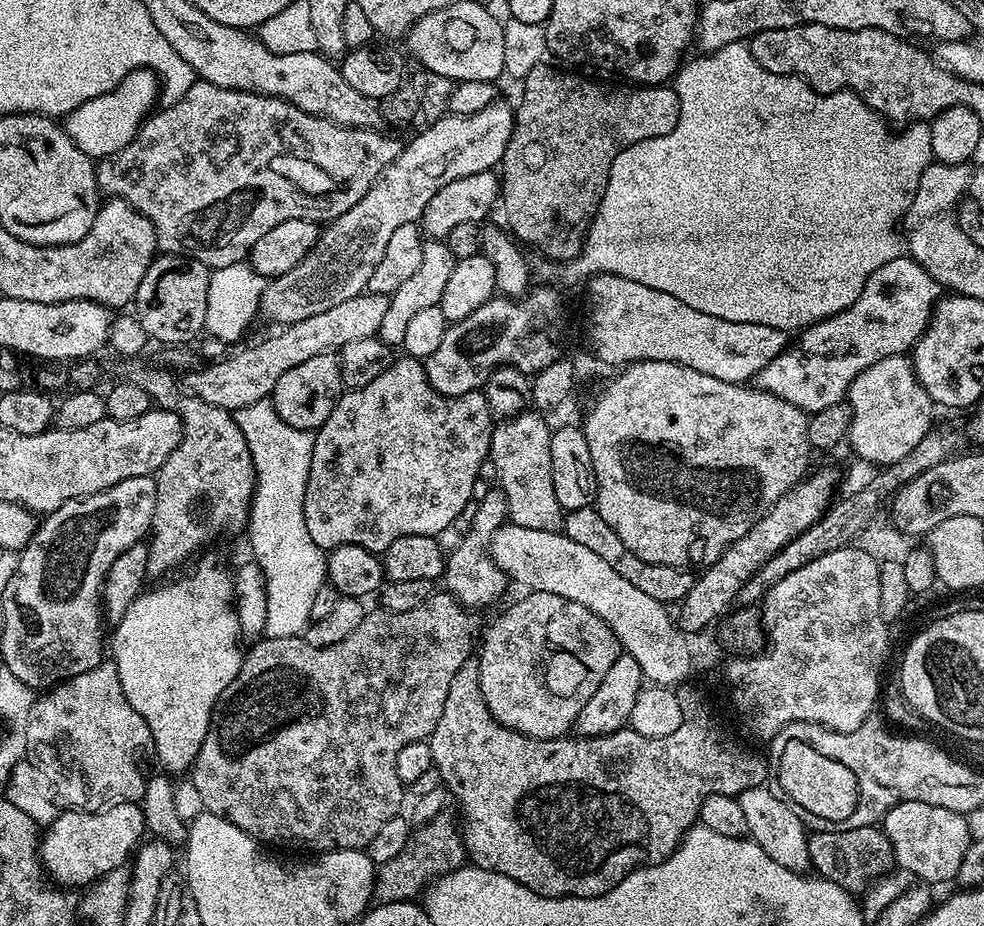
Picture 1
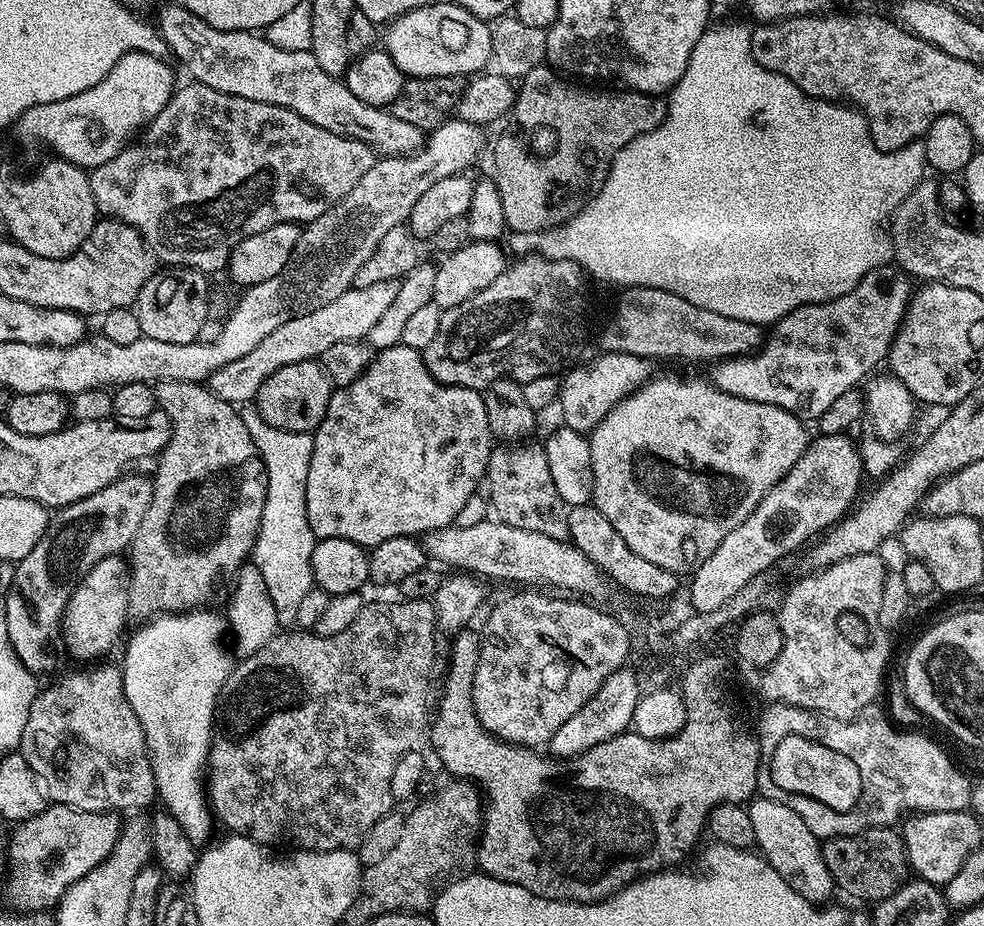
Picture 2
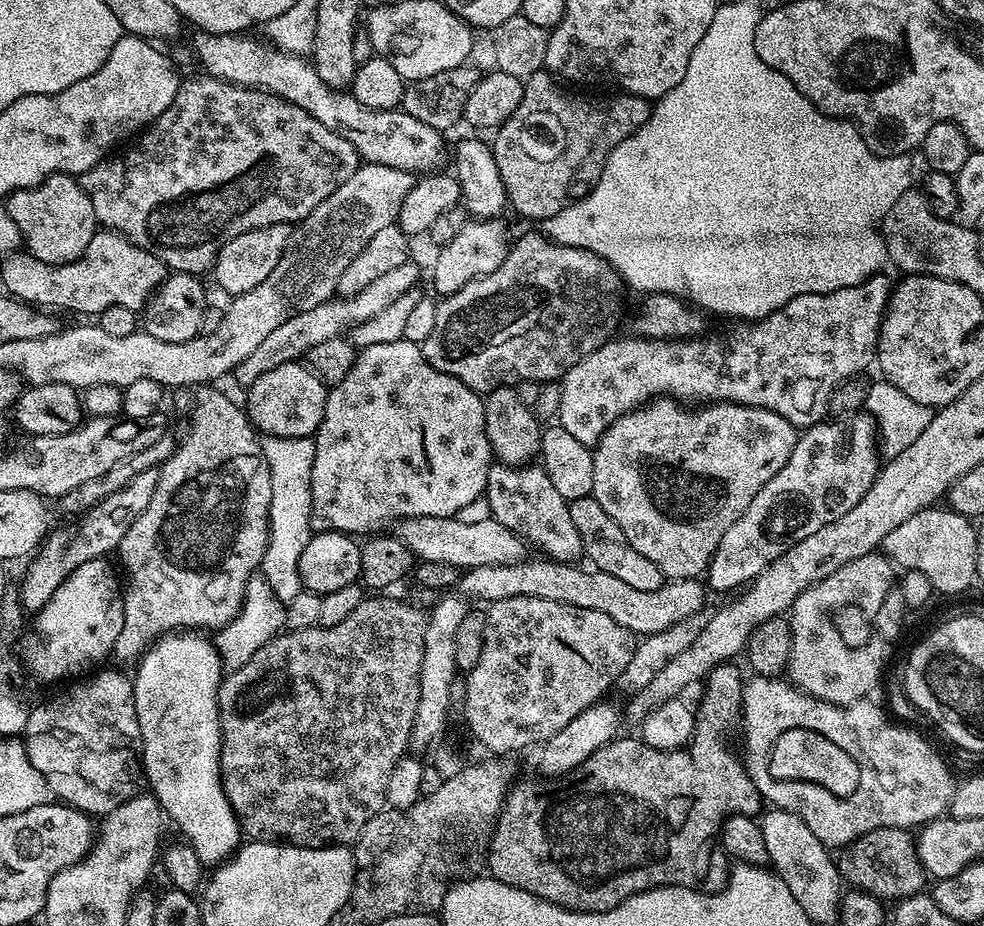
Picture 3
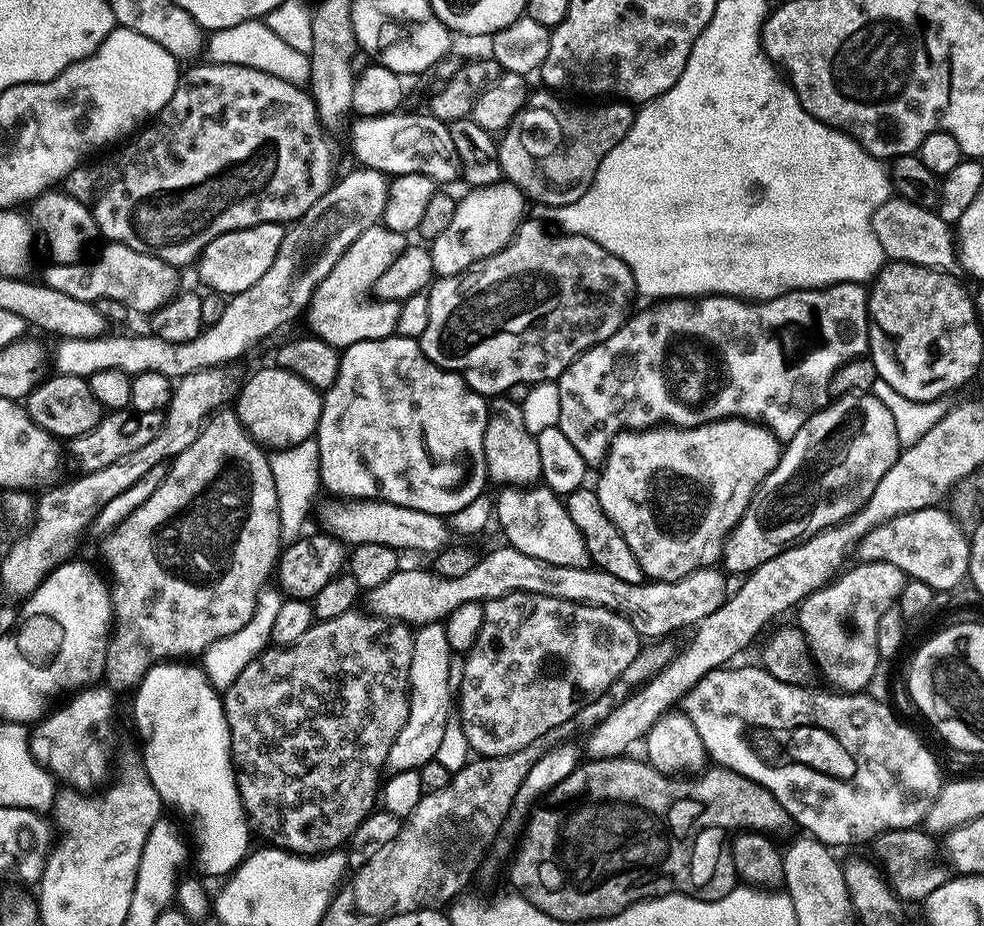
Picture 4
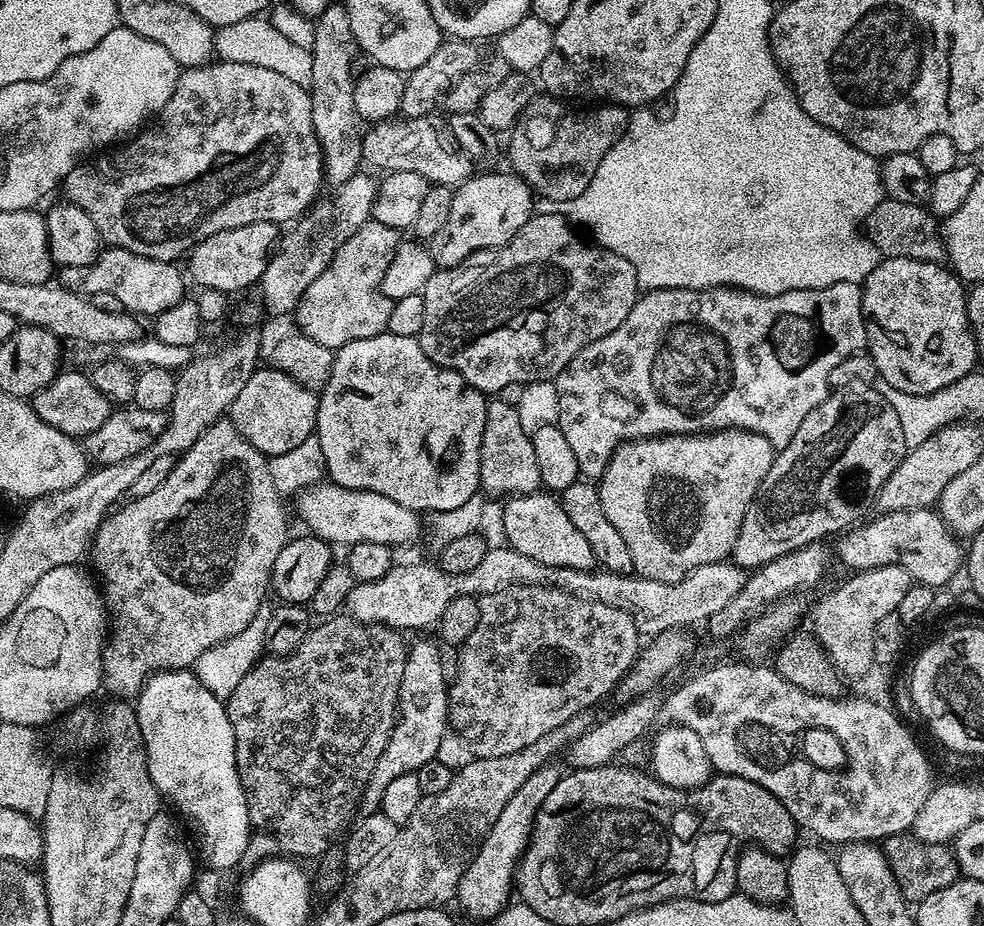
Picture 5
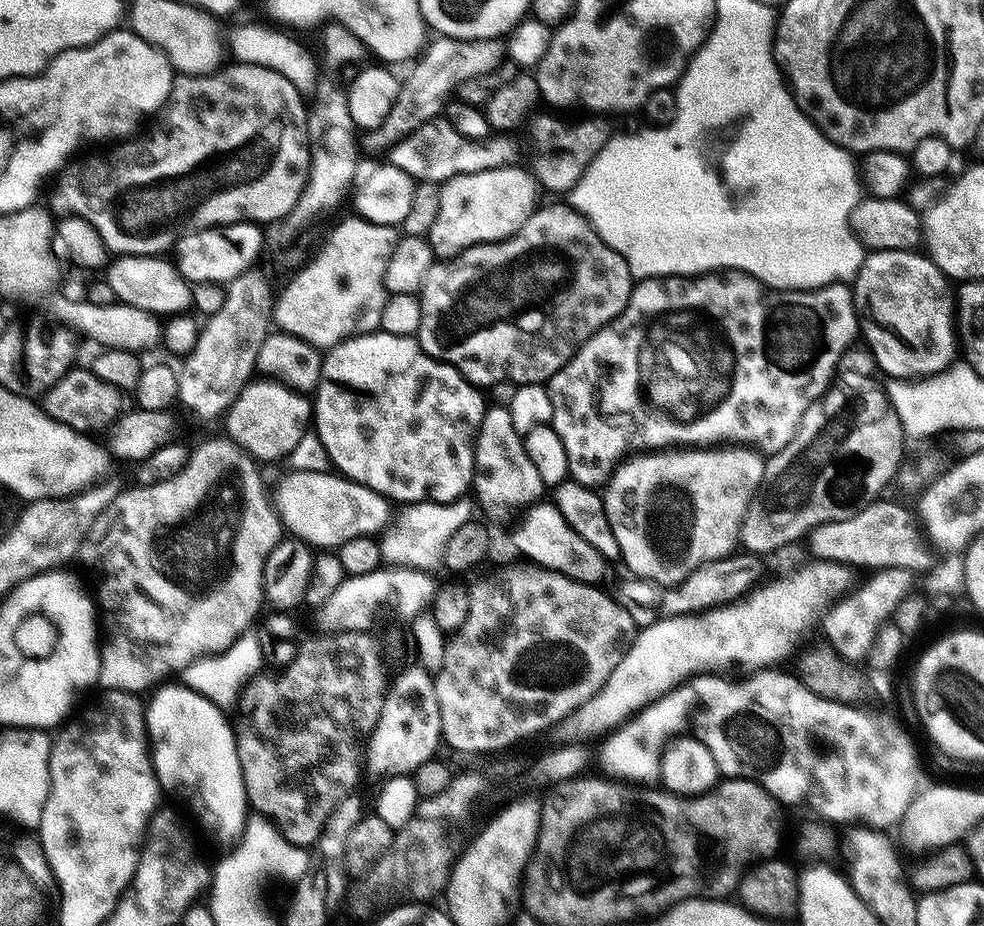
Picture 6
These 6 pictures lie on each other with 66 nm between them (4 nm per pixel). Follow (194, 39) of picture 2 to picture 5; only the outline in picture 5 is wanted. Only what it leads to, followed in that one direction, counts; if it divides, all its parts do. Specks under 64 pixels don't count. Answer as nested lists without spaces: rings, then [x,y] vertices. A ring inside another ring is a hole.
[[[428,116],[403,119],[396,123],[380,122],[369,127],[372,129],[368,133],[363,133],[363,159],[367,163],[388,172],[413,172],[433,185],[459,186],[473,175],[473,161],[469,153],[456,145],[456,139],[443,123],[435,124]]]

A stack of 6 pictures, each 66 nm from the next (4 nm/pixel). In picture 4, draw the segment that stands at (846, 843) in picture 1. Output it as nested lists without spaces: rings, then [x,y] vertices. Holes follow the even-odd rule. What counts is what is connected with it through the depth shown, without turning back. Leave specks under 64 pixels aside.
[[[917,826],[915,828],[892,828],[871,841],[871,859],[878,865],[897,900],[922,902],[934,890],[938,890],[942,882],[950,879],[949,869],[938,855],[937,841],[935,844],[931,839],[935,840],[923,827]]]

